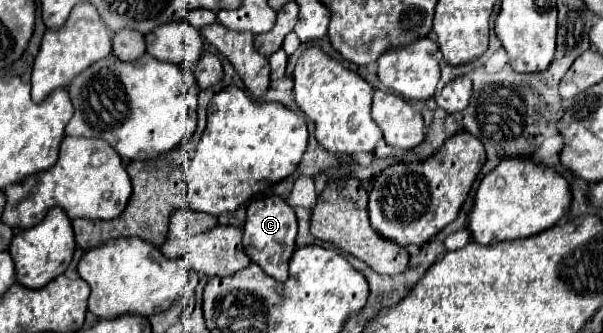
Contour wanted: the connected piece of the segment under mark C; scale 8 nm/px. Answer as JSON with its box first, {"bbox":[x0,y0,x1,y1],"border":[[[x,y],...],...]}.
{"bbox":[244,195,296,281],"border":[[[266,195],[266,197],[256,197],[250,201],[246,209],[246,221],[244,221],[244,249],[252,261],[256,261],[270,277],[284,281],[288,275],[288,261],[294,253],[296,245],[296,215],[294,209],[276,195]]]}

